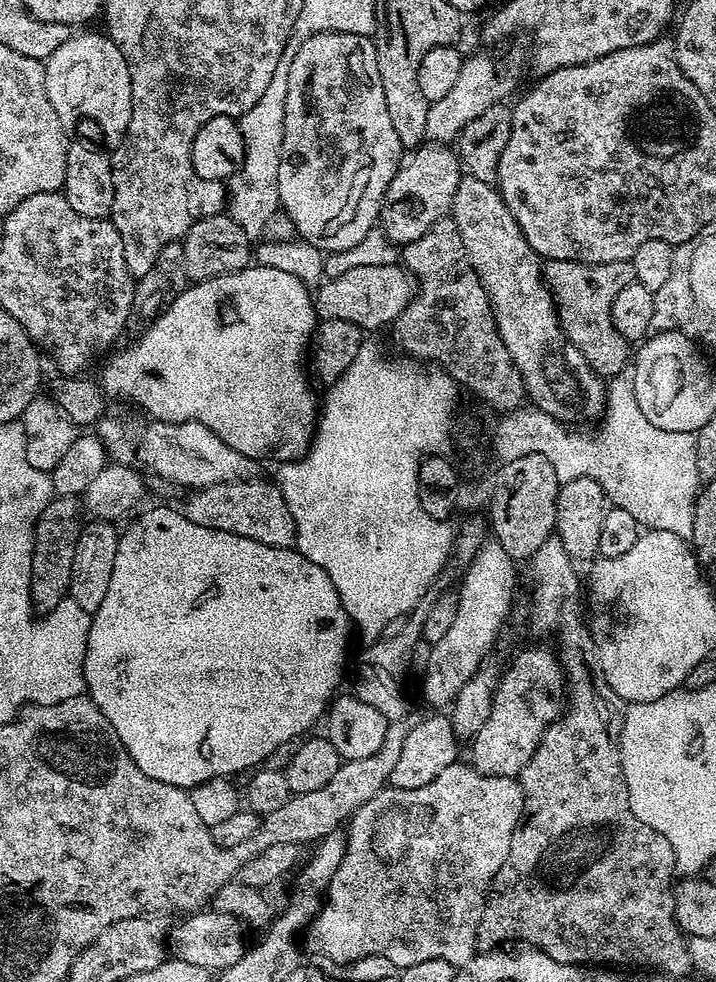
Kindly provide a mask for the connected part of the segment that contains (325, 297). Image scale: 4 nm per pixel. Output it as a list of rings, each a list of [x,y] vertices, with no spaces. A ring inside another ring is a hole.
[[[399,263],[386,266],[354,266],[354,270],[346,270],[346,274],[329,275],[315,289],[314,303],[320,320],[354,322],[362,330],[384,327],[387,329],[399,318],[402,310],[406,310],[413,295],[414,277]]]

